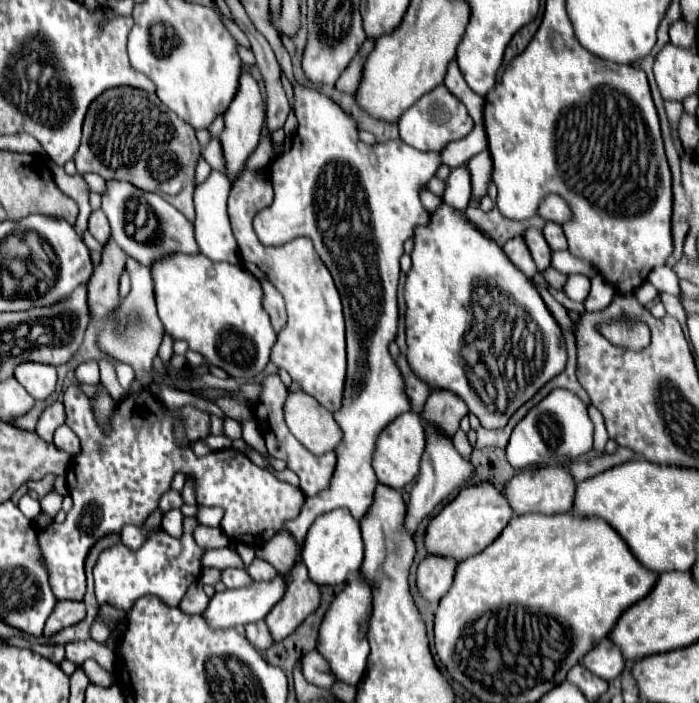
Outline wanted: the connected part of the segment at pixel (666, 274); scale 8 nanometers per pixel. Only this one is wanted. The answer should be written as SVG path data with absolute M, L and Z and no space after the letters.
M666 265L656 267L656 269L650 273L648 281L650 281L658 291L664 291L664 293L670 293L670 295L680 297L678 277L676 277L676 273L674 273L670 267L666 267Z

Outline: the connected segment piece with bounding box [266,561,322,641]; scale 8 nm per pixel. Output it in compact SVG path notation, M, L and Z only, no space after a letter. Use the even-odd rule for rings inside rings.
M298 561L286 577L282 601L278 601L278 605L266 615L266 625L274 641L280 641L294 633L294 629L318 609L320 595L320 585L314 585L314 581L310 581L306 565Z

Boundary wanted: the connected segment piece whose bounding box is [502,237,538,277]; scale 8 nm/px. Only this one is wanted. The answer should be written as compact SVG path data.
M522 237L508 239L502 249L504 249L504 253L508 255L508 259L510 259L526 277L534 277L534 275L538 273L534 261L532 261L532 255L530 255L526 243L522 241Z

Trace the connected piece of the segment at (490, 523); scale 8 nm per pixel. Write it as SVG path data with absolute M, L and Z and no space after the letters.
M480 483L464 487L458 497L448 503L426 527L424 533L424 547L430 555L438 557L450 557L458 563L468 559L470 555L480 553L484 547L488 547L508 525L512 519L512 509L508 507L504 495L500 489L496 489L492 483Z

